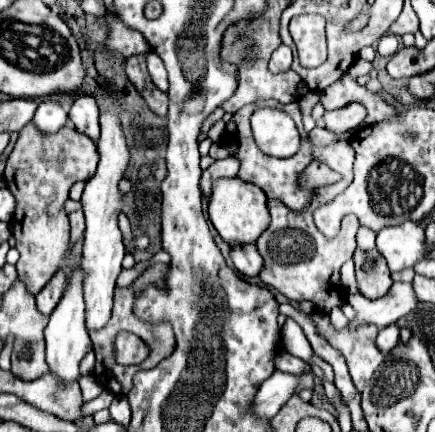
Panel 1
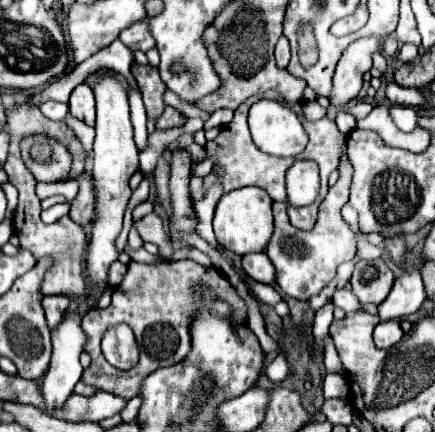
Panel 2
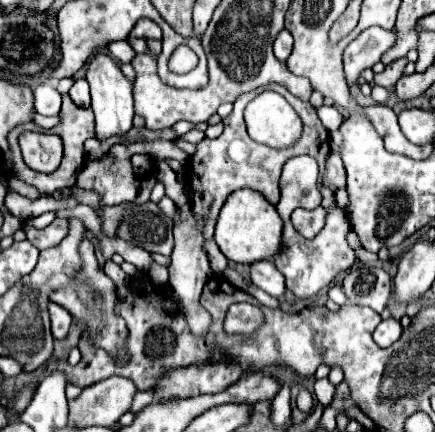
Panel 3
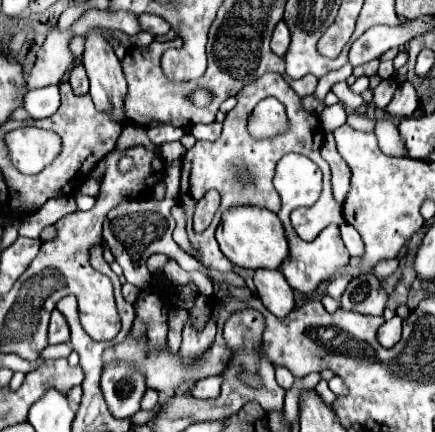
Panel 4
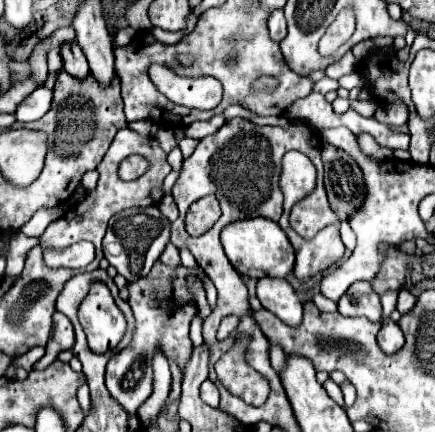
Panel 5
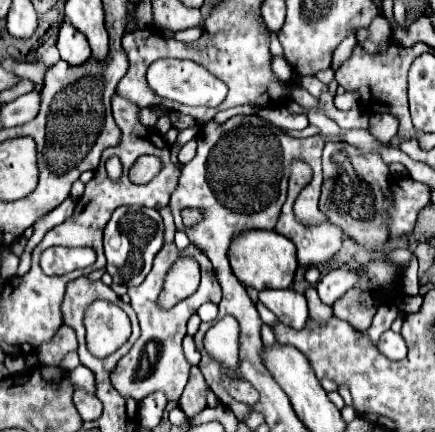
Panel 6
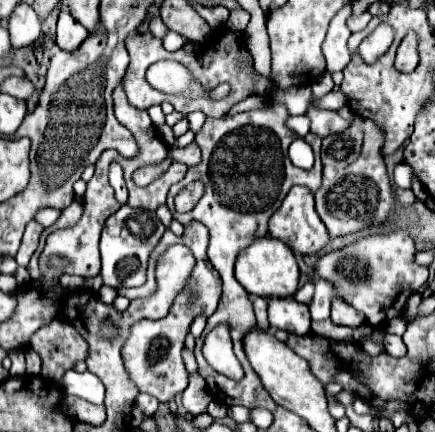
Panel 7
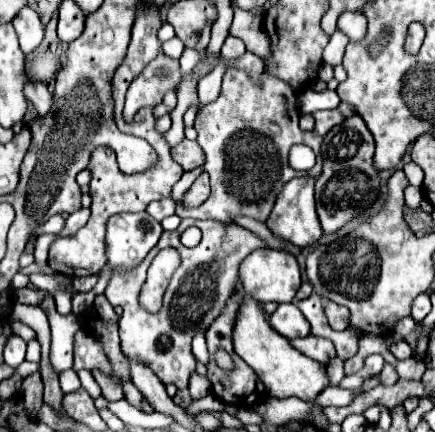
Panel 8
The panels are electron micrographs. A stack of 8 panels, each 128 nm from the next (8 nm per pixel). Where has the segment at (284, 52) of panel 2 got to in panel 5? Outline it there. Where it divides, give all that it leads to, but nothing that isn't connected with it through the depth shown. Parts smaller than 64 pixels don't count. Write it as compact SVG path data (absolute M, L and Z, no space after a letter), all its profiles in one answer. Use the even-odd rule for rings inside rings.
M274 10L270 14L268 28L270 28L272 40L276 40L276 42L280 42L286 36L286 20L284 20L284 12L282 10Z

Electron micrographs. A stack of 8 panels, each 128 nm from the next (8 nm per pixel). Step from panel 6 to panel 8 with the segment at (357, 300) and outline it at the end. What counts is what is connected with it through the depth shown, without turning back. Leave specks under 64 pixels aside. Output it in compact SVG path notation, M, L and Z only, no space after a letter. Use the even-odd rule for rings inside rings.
M326 300L324 302L324 314L326 314L328 324L330 324L332 330L346 330L348 328L348 318L350 318L348 308L338 306L338 304Z

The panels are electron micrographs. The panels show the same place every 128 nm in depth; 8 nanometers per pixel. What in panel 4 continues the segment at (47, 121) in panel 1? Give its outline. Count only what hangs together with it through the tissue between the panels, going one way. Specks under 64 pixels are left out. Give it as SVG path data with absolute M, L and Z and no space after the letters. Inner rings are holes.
M46 86L40 90L30 90L24 96L22 108L34 118L48 118L52 116L60 106L60 94L58 94L58 86Z

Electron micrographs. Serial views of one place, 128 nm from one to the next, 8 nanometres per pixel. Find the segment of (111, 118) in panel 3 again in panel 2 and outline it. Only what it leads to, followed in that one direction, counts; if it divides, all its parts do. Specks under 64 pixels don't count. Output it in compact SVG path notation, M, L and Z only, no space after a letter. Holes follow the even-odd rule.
M104 74L92 84L92 90L96 98L96 140L94 140L94 156L92 156L94 160L92 178L94 178L94 190L96 190L96 210L94 210L96 220L94 220L94 230L88 244L86 270L88 270L90 284L104 288L108 284L106 280L108 266L118 258L114 240L120 234L124 208L132 194L128 180L138 170L138 148L132 138L126 88L114 76Z

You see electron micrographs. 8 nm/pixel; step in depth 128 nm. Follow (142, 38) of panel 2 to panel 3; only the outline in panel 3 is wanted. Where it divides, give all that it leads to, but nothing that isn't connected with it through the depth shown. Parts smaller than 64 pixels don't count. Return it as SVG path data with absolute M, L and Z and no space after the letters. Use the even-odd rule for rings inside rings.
M140 18L138 22L136 22L136 26L134 26L134 30L132 30L132 36L136 36L136 38L156 38L156 40L160 40L162 38L162 30L160 30L160 26L156 24L156 22L152 22L152 20L148 20L148 18Z

